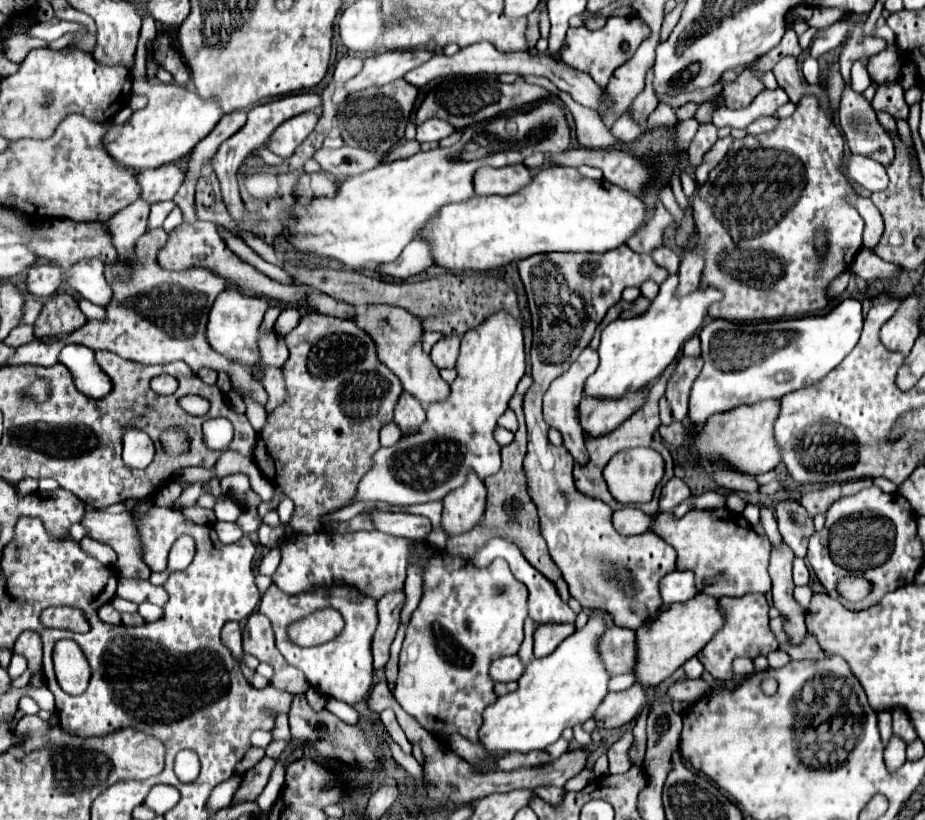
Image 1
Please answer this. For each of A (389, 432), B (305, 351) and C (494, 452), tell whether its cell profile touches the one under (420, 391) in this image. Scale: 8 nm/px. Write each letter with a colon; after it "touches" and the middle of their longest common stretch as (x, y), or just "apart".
A: apart
B: touches (376, 348)
C: touches (441, 400)

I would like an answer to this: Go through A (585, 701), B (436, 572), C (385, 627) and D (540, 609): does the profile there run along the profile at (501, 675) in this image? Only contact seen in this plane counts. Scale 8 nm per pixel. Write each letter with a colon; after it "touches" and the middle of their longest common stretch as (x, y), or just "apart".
A: touches (522, 673)
B: touches (494, 661)
C: apart
D: apart

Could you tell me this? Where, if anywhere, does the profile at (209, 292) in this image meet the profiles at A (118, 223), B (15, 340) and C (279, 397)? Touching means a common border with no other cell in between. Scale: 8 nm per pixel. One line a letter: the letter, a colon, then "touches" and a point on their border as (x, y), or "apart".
A: touches (133, 245)
B: touches (26, 343)
C: touches (265, 391)

